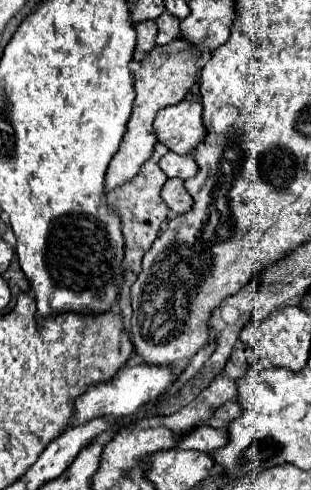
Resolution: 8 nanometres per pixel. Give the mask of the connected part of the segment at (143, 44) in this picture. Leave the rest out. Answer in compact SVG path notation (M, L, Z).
M142 21L142 23L136 23L134 29L136 29L136 35L138 35L134 61L144 61L146 55L156 45L156 23L154 21Z

